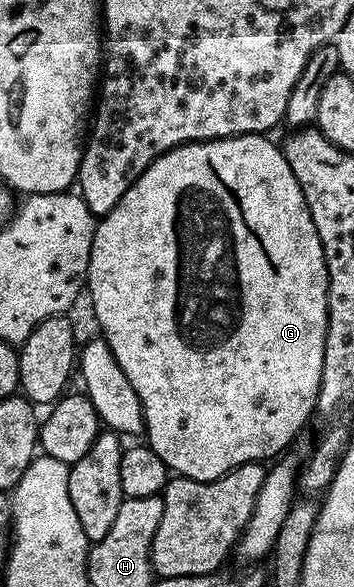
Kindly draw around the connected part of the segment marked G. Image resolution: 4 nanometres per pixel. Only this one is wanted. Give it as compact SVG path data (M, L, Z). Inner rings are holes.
M240 134L230 138L212 138L206 142L185 142L181 146L171 148L166 154L159 155L154 162L123 192L119 204L111 208L98 221L97 231L93 234L91 244L91 256L89 257L89 273L87 275L87 294L93 301L93 314L97 317L97 326L100 337L105 339L106 344L111 348L115 360L119 360L119 368L123 368L123 376L131 380L131 388L141 401L143 416L145 417L144 433L149 434L147 445L157 453L159 460L169 467L174 475L200 482L210 482L216 478L221 478L227 472L231 472L236 466L242 466L248 462L264 463L268 460L276 459L286 453L293 442L293 437L305 426L305 421L309 417L314 417L317 408L317 393L321 390L321 377L323 376L323 352L325 351L325 341L327 340L327 324L329 323L329 277L327 276L327 264L323 256L323 244L319 240L319 232L315 232L315 224L311 220L311 212L305 203L305 197L301 191L299 180L295 180L295 172L291 172L291 164L287 164L285 151L280 145L277 146L265 134Z

